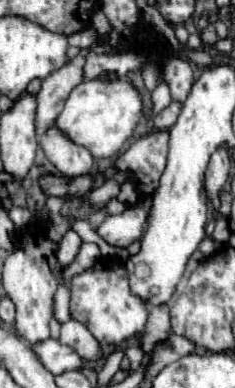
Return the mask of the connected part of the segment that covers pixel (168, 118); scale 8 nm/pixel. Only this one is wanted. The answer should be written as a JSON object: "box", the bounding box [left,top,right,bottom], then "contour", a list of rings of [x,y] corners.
{"box":[154,101,180,130],"contour":[[[173,101],[155,117],[154,127],[158,130],[170,128],[177,121],[177,116],[179,113],[180,109],[177,108],[177,102]]]}

